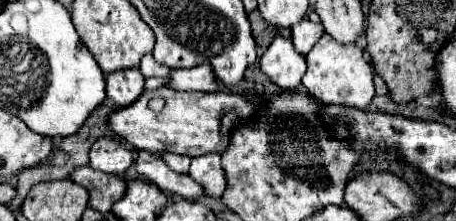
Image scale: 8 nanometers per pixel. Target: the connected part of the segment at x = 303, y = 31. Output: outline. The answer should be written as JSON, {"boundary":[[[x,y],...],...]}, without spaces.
{"boundary":[[[304,19],[292,27],[292,43],[300,55],[306,55],[322,35],[324,27],[320,23],[312,23],[310,19]]]}

